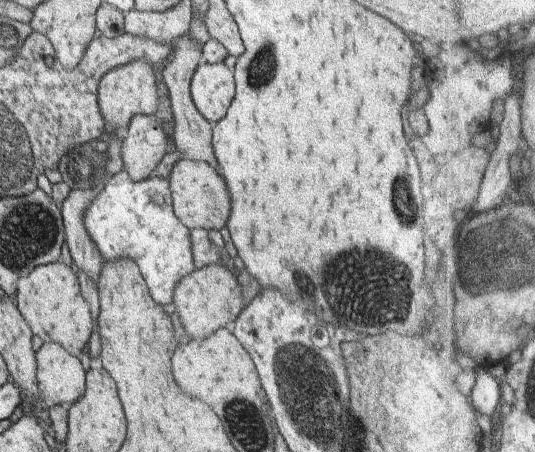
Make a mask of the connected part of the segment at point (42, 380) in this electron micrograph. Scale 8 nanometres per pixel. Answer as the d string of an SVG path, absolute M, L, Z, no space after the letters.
M55 342L43 343L36 351L37 388L45 407L61 404L69 407L83 396L86 390L86 372L79 358Z

